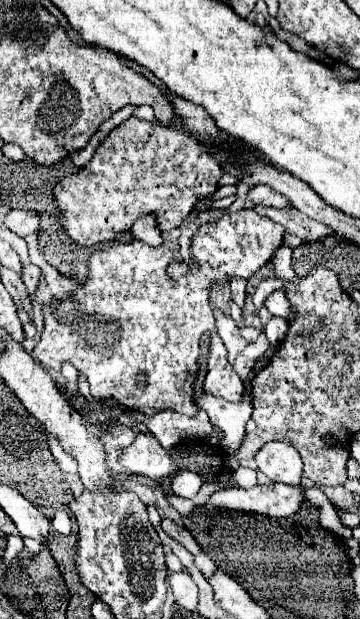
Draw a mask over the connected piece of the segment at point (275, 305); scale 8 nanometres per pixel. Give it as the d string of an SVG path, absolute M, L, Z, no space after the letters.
M284 288L274 290L274 292L268 296L266 308L268 308L274 316L280 316L280 318L284 318L284 320L292 320L292 318L294 318L294 310L292 310L290 300L286 298Z

